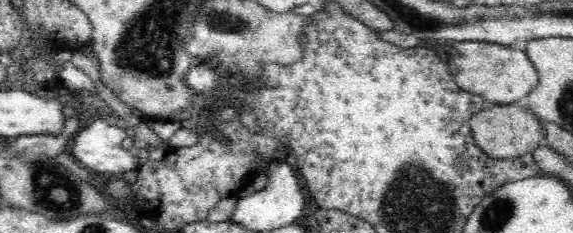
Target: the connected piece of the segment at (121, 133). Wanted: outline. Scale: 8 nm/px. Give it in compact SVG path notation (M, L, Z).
M97 118L93 120L91 125L86 128L82 128L81 132L73 138L73 146L71 146L71 154L87 168L91 170L97 170L97 172L127 172L134 168L141 167L143 162L149 160L149 150L143 148L135 153L127 152L121 148L121 142L128 137L129 134L122 128L117 126L111 126L103 120L103 118Z

